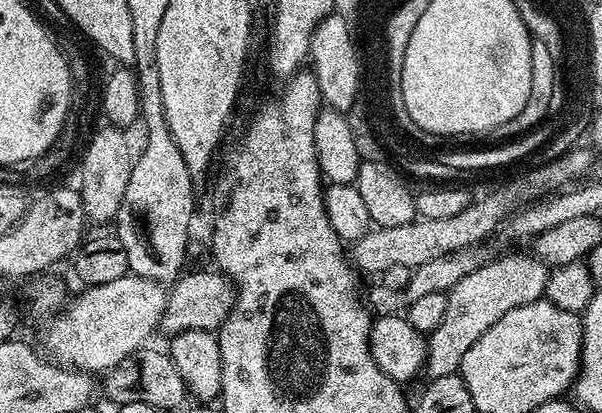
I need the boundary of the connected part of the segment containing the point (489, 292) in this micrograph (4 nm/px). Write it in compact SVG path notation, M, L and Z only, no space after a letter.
M532 254L505 255L502 259L482 262L475 273L467 273L459 285L455 285L447 293L447 313L443 313L443 321L435 330L428 332L429 352L425 354L424 374L429 379L456 375L460 372L463 353L503 317L511 309L519 309L519 305L534 303L542 298L549 280L550 268Z

